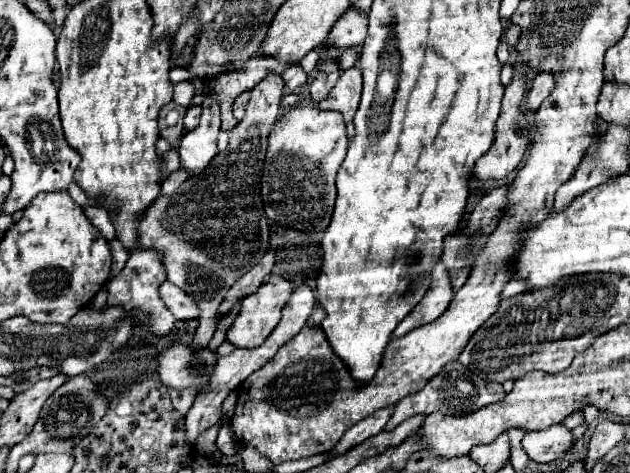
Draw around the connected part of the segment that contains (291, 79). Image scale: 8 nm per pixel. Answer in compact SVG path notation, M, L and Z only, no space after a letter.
M292 65L292 67L282 71L282 79L284 79L286 87L296 89L308 81L308 73L304 73L304 69L300 65Z

